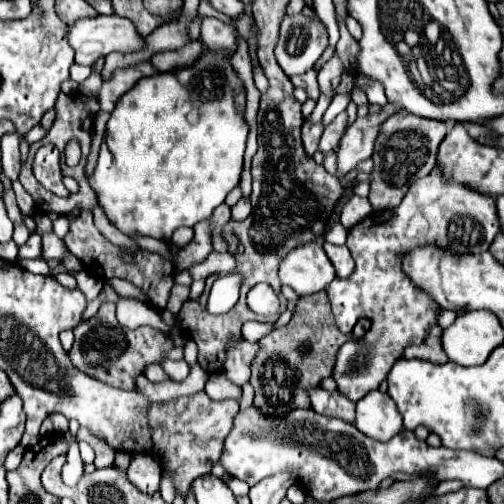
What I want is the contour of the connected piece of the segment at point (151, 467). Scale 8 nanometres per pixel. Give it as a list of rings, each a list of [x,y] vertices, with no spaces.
[[[137,453],[137,455],[131,457],[127,477],[139,491],[157,493],[159,491],[159,481],[161,481],[161,465],[151,455]]]

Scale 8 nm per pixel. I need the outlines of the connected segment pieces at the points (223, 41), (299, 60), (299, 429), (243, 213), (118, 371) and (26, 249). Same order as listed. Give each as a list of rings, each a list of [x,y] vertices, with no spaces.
[[[205,17],[201,21],[201,43],[211,49],[237,49],[233,29],[213,17]]]
[[[303,15],[285,17],[281,21],[281,37],[275,57],[285,75],[301,75],[309,71],[327,49],[327,31],[323,23],[309,21]]]
[[[255,407],[247,409],[245,413],[243,411],[237,413],[235,425],[233,425],[229,437],[225,439],[221,463],[229,475],[233,475],[249,485],[255,485],[261,479],[275,475],[283,469],[295,469],[299,473],[301,485],[317,501],[333,501],[343,495],[357,495],[357,493],[363,493],[369,489],[377,489],[385,477],[393,477],[395,481],[407,481],[407,479],[413,479],[415,475],[429,473],[429,475],[437,475],[439,481],[443,481],[443,479],[477,479],[477,471],[481,471],[481,467],[477,467],[475,451],[473,451],[473,455],[469,455],[469,451],[453,451],[453,449],[443,446],[431,447],[425,441],[417,439],[415,433],[407,431],[407,429],[397,433],[393,439],[381,443],[381,441],[375,441],[375,439],[367,437],[365,433],[361,433],[355,425],[345,423],[341,419],[323,417],[323,415],[315,413],[313,409],[297,409],[297,411],[289,413],[287,417],[265,417]]]
[[[239,199],[239,203],[233,207],[233,215],[231,219],[233,221],[243,221],[251,211],[251,205],[249,205],[249,199]]]
[[[103,303],[97,315],[81,321],[73,329],[73,333],[75,343],[69,351],[73,365],[79,371],[119,389],[133,389],[137,375],[143,373],[149,363],[159,363],[163,359],[163,353],[173,347],[169,339],[165,339],[165,335],[153,327],[137,327],[135,331],[119,327],[119,321],[115,317],[115,303]]]
[[[33,233],[25,245],[19,247],[19,259],[35,259],[41,255],[41,235]]]

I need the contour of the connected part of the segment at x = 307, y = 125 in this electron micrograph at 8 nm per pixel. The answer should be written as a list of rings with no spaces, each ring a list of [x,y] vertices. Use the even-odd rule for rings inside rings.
[[[305,119],[305,123],[303,123],[303,147],[305,147],[305,151],[307,151],[309,157],[317,151],[321,133],[323,133],[323,121],[311,123],[309,119]]]

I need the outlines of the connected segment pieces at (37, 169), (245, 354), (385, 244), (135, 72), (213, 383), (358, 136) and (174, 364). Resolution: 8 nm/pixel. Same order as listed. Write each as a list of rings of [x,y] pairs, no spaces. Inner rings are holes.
[[[43,145],[33,161],[33,173],[37,181],[57,196],[65,196],[69,191],[63,185],[63,173],[60,169],[60,152],[53,145]]]
[[[241,341],[237,345],[233,345],[229,351],[227,351],[227,361],[225,361],[225,375],[237,383],[239,387],[243,387],[247,381],[249,381],[249,375],[251,375],[251,361],[257,353],[257,343],[249,343],[249,341]]]
[[[437,165],[429,173],[429,177],[417,179],[403,197],[401,205],[395,209],[385,211],[373,211],[367,219],[357,223],[349,229],[347,247],[355,259],[355,271],[349,279],[333,279],[327,287],[327,295],[333,307],[335,325],[341,333],[351,333],[357,319],[367,317],[373,321],[373,327],[367,331],[361,343],[343,343],[337,353],[337,363],[333,369],[333,379],[337,383],[337,389],[341,395],[345,395],[351,401],[359,401],[369,391],[377,389],[381,381],[391,371],[393,363],[403,355],[403,349],[413,343],[421,343],[427,335],[429,325],[435,325],[435,317],[439,313],[439,305],[433,303],[423,291],[419,291],[411,279],[401,269],[401,255],[403,251],[409,251],[411,247],[425,245],[425,243],[437,243],[439,247],[459,251],[459,253],[483,253],[489,249],[493,237],[499,233],[499,221],[497,221],[497,209],[495,199],[491,195],[483,195],[463,183],[457,183],[453,179],[445,179],[443,167]]]
[[[149,61],[145,63],[137,63],[133,67],[125,67],[121,71],[113,71],[113,75],[109,79],[103,79],[103,85],[101,89],[97,91],[97,101],[99,101],[99,107],[101,111],[107,111],[111,113],[113,107],[115,107],[115,101],[127,93],[141,77],[147,77],[147,75],[155,75],[157,71],[151,67]]]
[[[223,373],[209,375],[205,391],[211,399],[217,399],[217,401],[221,401],[221,399],[239,399],[241,397],[241,389],[237,385],[233,385]]]
[[[387,103],[379,115],[367,115],[363,119],[355,119],[347,133],[343,135],[337,151],[337,171],[341,175],[357,169],[361,161],[371,159],[373,153],[373,141],[377,137],[377,127],[391,117],[399,107]]]
[[[161,361],[161,367],[173,381],[181,381],[189,375],[189,365],[185,361]]]

